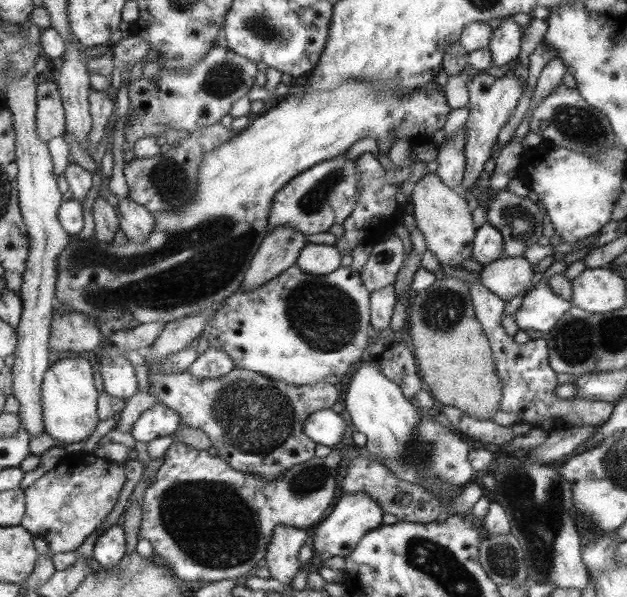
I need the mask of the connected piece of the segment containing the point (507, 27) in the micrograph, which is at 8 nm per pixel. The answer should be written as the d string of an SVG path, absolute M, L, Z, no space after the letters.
M510 16L499 18L500 24L492 29L492 36L488 43L491 63L495 67L501 67L517 58L522 36L521 27Z

